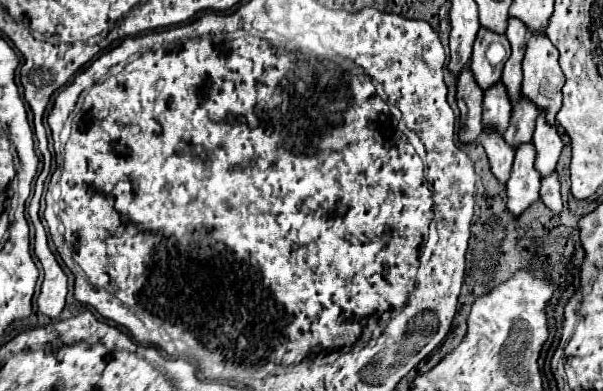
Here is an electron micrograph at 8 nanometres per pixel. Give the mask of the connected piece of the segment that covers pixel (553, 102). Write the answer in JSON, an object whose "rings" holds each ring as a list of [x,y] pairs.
{"rings":[[[542,29],[530,31],[528,33],[528,45],[526,45],[526,55],[522,63],[524,71],[524,81],[522,81],[522,93],[532,99],[540,109],[546,111],[548,121],[554,123],[556,113],[562,107],[562,85],[564,85],[564,73],[558,65],[558,49],[554,43],[548,39],[548,35]]]}

